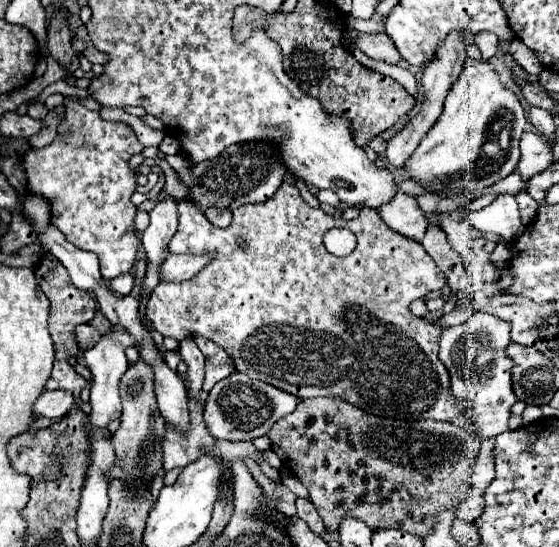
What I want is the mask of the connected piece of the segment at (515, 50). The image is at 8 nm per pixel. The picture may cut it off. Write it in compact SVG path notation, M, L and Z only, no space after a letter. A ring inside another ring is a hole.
M513 39L509 55L523 67L523 71L527 71L531 75L539 75L543 71L543 65L539 63L539 57L535 55L535 51L525 47L519 39Z

